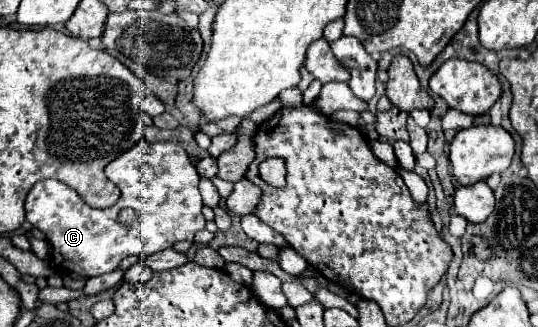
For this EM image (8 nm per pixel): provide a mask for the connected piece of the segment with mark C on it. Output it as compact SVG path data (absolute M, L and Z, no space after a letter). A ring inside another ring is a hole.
M146 139L138 141L132 149L116 157L110 165L104 169L105 175L118 185L120 199L110 209L92 209L88 207L74 189L68 185L56 181L56 179L44 179L36 183L28 197L26 197L26 221L30 221L36 229L40 229L46 235L46 241L52 247L52 265L58 273L76 273L80 277L96 277L102 273L108 273L120 265L120 261L128 255L148 257L152 253L164 251L172 247L178 241L192 241L194 233L204 229L204 215L202 215L202 197L198 191L198 171L190 163L190 157L186 151L176 143L148 143ZM122 209L134 209L136 221L132 225L124 225L120 221Z

